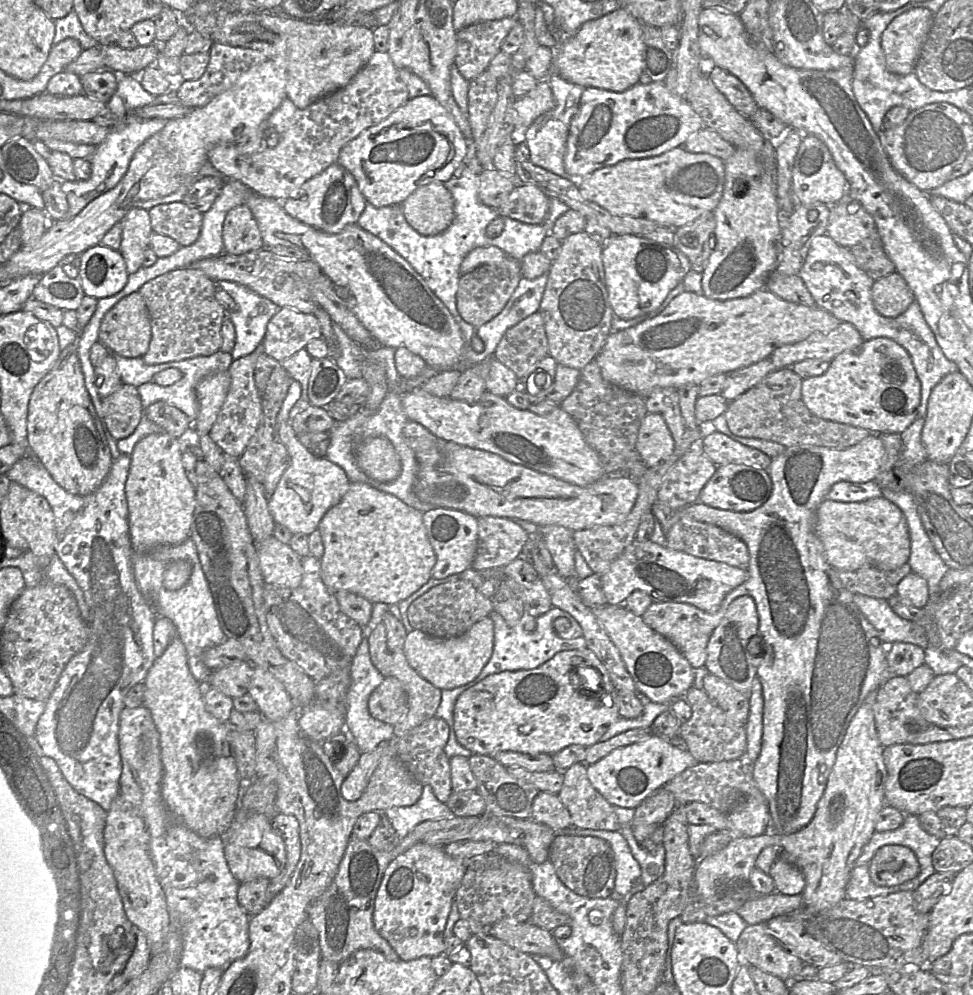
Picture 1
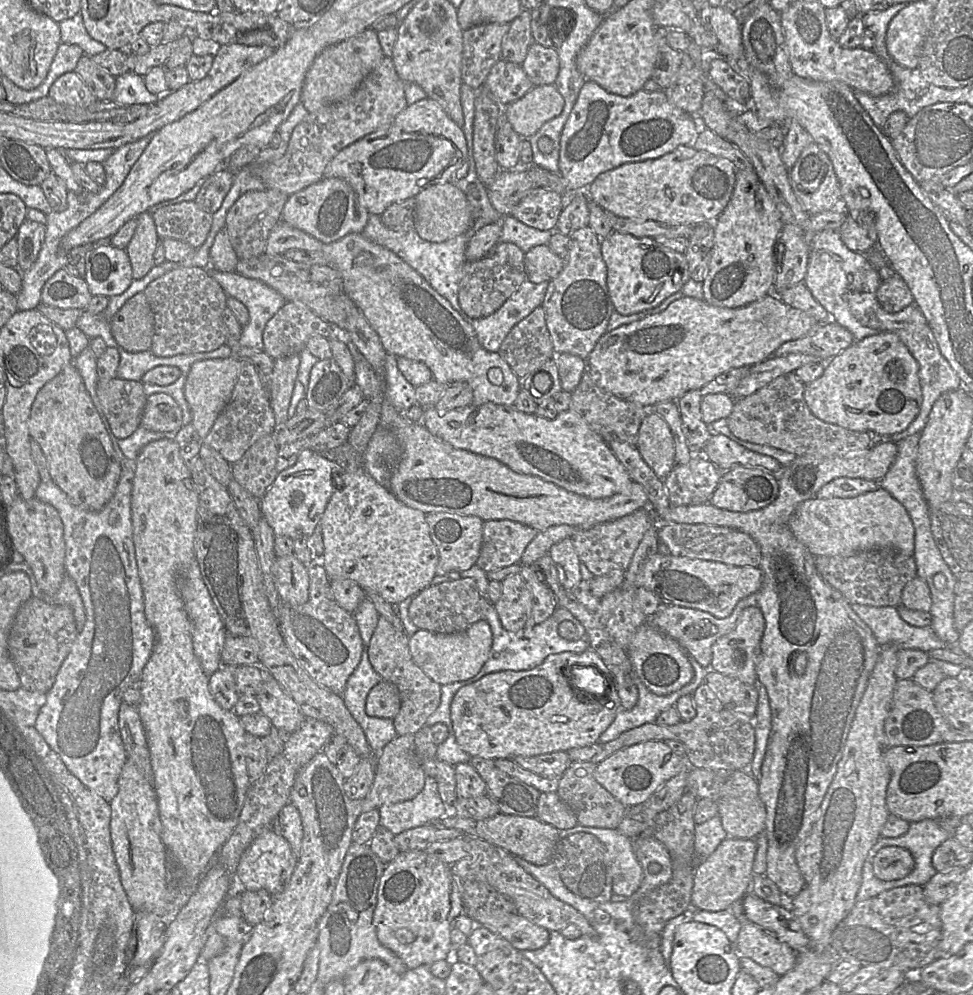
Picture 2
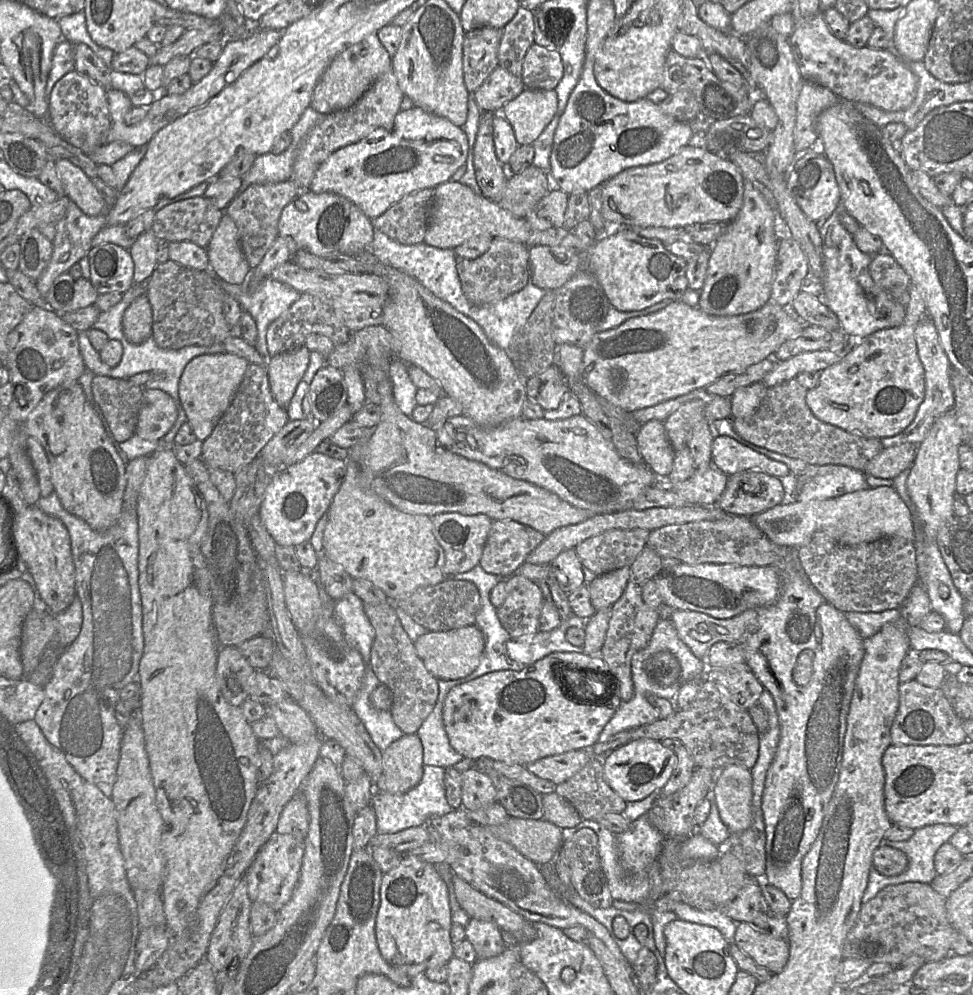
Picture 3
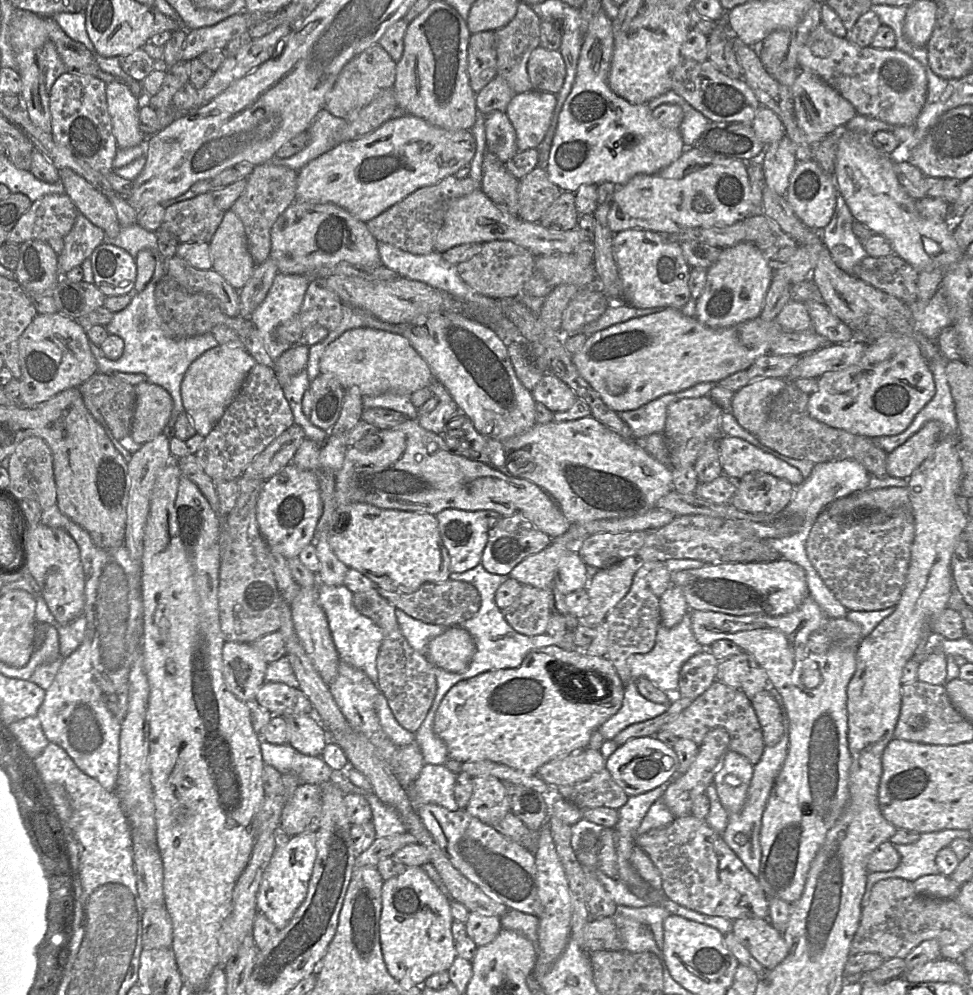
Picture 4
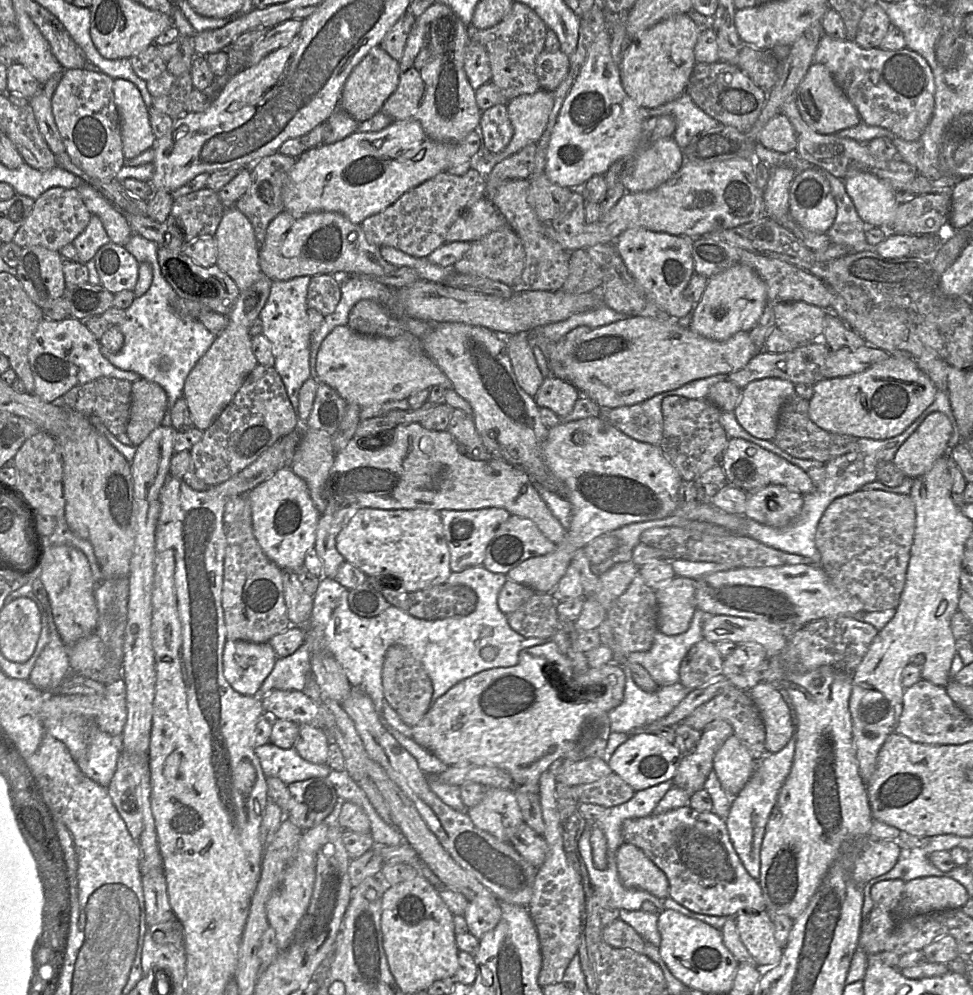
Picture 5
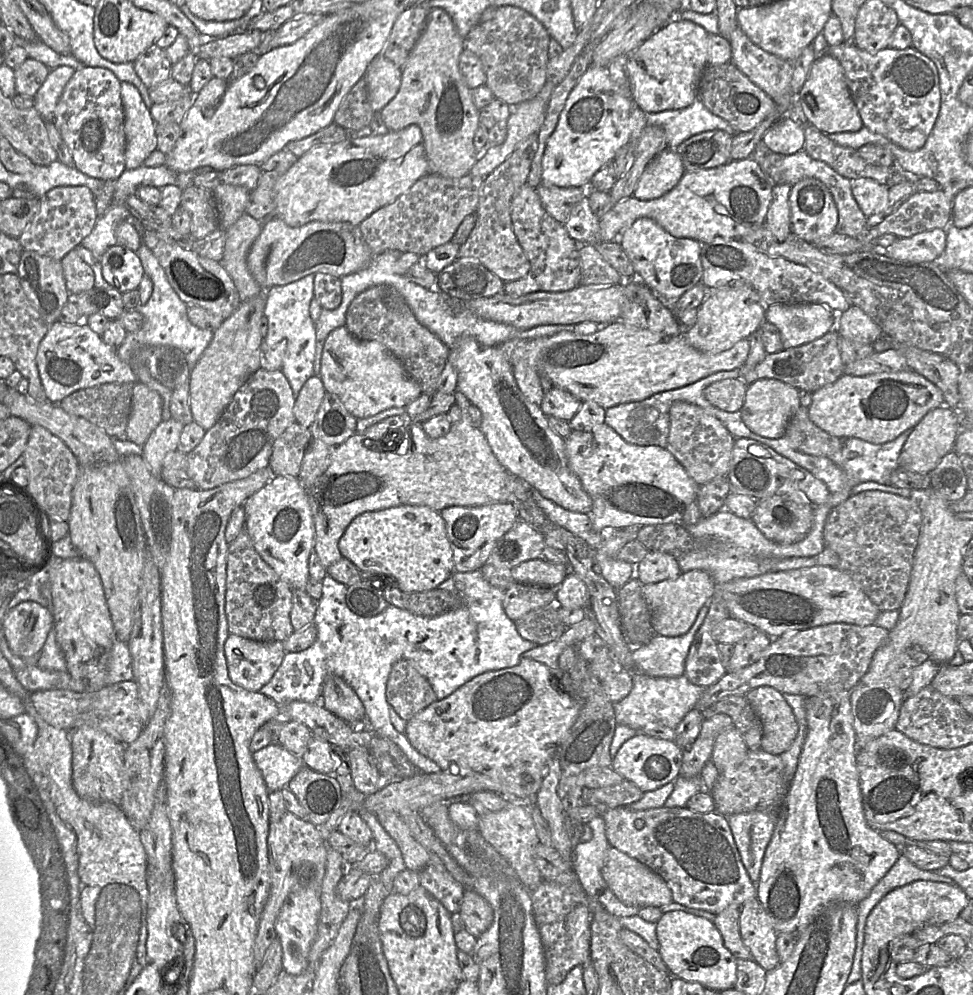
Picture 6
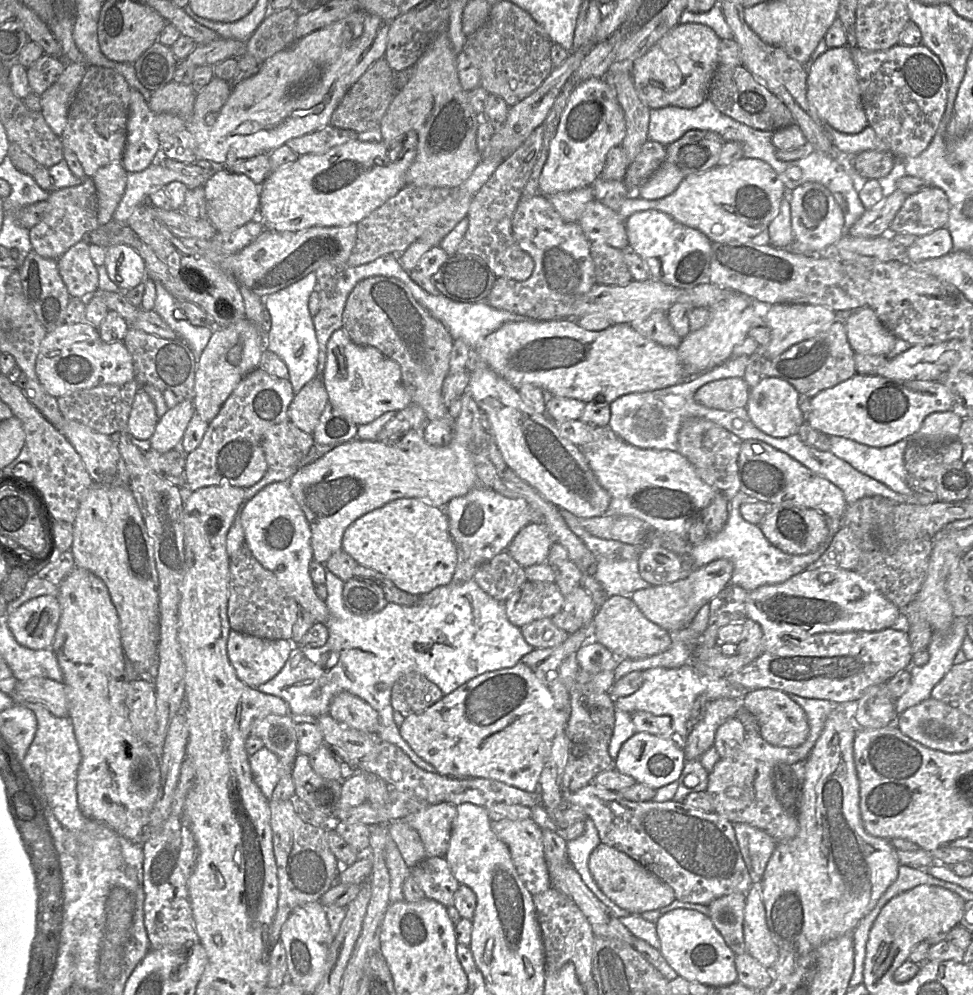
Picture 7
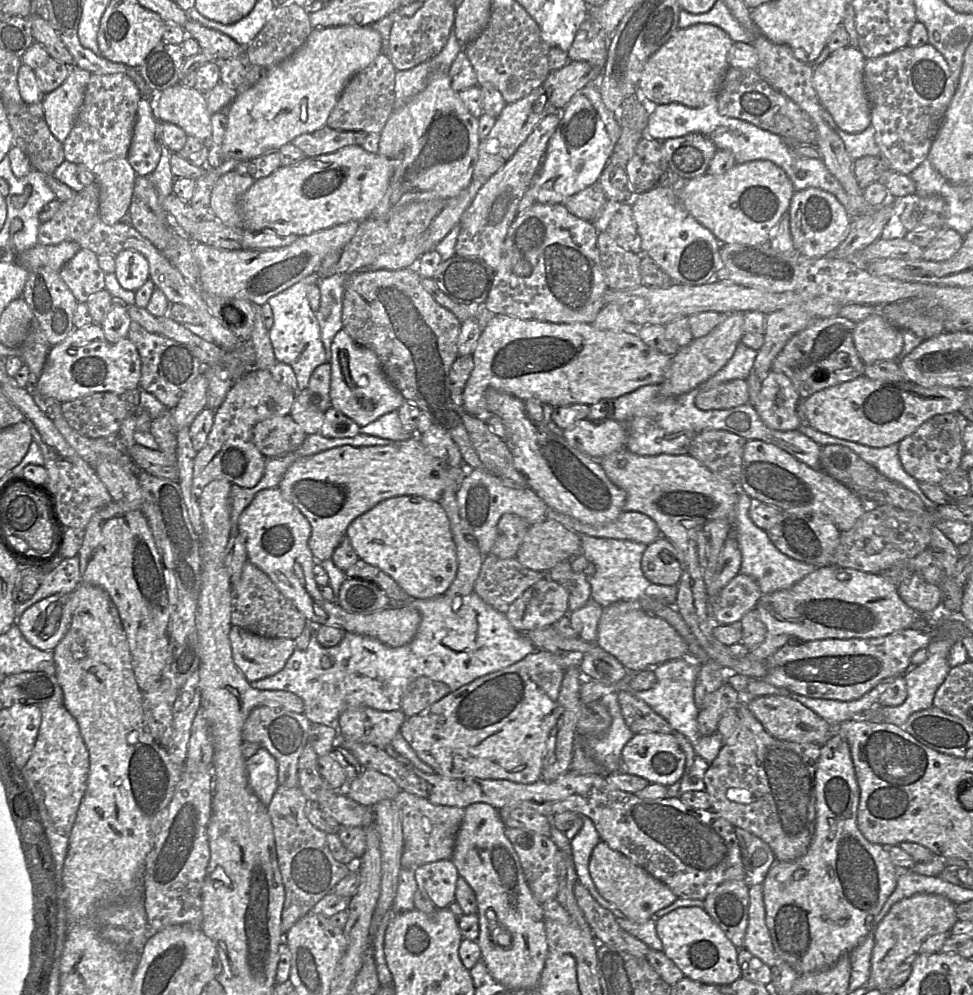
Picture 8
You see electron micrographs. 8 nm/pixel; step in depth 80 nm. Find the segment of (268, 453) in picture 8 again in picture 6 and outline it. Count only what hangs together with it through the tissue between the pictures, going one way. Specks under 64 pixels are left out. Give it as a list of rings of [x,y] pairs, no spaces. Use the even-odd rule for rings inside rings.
[[[290,425],[273,443],[269,466],[274,474],[298,477],[304,454],[313,437],[308,428]]]

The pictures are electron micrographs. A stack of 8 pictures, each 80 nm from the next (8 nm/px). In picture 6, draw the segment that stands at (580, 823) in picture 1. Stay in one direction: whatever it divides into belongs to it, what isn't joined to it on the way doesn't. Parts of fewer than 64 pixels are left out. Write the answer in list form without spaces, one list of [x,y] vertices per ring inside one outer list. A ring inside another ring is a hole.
[[[626,779],[620,783],[602,787],[602,788],[587,788],[582,790],[583,804],[596,804],[603,803],[610,808],[619,806],[627,806],[641,799],[644,792],[633,782]]]

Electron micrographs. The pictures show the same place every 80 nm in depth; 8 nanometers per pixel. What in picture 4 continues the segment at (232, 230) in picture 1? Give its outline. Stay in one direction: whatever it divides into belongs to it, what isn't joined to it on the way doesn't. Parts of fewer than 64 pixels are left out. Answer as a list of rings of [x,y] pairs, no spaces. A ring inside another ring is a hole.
[[[273,163],[255,166],[247,176],[247,185],[231,210],[244,225],[249,253],[257,265],[270,255],[270,232],[277,218],[296,200],[297,172]]]

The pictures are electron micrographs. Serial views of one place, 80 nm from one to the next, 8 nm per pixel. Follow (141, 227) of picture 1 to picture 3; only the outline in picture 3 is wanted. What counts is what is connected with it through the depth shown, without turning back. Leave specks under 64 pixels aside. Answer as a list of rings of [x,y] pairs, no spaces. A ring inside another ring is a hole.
[[[152,229],[144,231],[127,249],[134,262],[134,283],[139,284],[150,277],[157,266],[158,239]]]

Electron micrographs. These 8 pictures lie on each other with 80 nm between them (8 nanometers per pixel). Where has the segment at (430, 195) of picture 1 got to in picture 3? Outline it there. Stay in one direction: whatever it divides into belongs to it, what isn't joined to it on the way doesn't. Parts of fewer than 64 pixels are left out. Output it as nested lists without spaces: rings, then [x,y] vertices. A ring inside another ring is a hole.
[[[448,181],[434,188],[433,200],[429,208],[428,226],[424,243],[439,249],[451,249],[465,241],[483,234],[494,239],[507,239],[526,247],[558,247],[561,237],[551,237],[550,229],[536,230],[524,218],[516,217],[497,203],[481,194],[476,194],[461,182]]]

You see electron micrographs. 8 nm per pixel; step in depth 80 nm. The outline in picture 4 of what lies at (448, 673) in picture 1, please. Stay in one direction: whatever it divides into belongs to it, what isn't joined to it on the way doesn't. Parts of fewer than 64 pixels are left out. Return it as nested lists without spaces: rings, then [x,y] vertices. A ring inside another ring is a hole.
[[[451,627],[429,642],[425,655],[433,666],[461,673],[469,667],[475,649],[474,639],[467,630]]]

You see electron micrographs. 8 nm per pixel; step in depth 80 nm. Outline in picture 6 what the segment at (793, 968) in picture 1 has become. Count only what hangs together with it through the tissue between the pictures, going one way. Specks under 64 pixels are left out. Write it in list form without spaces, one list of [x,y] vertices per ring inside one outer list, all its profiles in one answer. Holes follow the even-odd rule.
[[[756,896],[740,906],[739,928],[744,945],[763,969],[772,970],[781,962],[776,949],[777,932]]]

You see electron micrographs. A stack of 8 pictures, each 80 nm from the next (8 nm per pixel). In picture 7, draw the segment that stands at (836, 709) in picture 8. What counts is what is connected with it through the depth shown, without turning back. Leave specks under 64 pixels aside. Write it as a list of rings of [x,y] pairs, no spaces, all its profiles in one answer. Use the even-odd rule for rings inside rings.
[[[795,694],[789,695],[790,698],[799,704],[805,711],[810,725],[810,733],[808,738],[800,746],[796,747],[798,751],[799,760],[805,761],[810,754],[813,746],[819,738],[826,719],[831,712],[838,707],[838,705],[852,705],[852,704],[838,704],[829,700],[811,699],[801,697]]]

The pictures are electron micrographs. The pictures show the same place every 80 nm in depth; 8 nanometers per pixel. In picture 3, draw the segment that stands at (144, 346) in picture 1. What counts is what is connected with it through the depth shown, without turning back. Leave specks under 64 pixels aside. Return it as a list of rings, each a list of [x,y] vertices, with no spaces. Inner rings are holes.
[[[146,295],[136,298],[125,310],[122,329],[126,339],[132,344],[142,344],[152,337],[153,312]]]

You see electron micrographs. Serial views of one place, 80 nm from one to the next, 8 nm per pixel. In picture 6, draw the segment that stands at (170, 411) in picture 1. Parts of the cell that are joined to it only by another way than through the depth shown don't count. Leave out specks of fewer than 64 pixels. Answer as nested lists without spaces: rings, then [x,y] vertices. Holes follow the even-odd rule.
[[[136,382],[132,394],[132,407],[126,427],[128,439],[144,445],[162,420],[163,400],[158,392],[142,382]]]

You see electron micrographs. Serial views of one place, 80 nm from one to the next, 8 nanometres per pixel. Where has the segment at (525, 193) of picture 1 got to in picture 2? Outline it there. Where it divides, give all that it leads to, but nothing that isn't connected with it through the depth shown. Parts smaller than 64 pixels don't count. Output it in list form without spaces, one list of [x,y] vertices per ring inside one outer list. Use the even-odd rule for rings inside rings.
[[[535,187],[513,208],[511,216],[523,224],[542,231],[555,231],[567,197]]]

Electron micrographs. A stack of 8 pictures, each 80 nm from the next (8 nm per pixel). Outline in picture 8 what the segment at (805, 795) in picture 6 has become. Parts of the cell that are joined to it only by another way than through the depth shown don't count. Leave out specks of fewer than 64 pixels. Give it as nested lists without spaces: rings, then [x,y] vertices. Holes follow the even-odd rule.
[[[838,733],[834,734],[825,744],[821,745],[821,752],[816,769],[816,823],[811,844],[807,852],[792,861],[779,861],[769,869],[762,883],[763,897],[766,910],[766,925],[768,927],[778,961],[789,964],[798,974],[823,970],[832,966],[841,956],[849,954],[870,932],[876,915],[881,911],[884,903],[896,887],[899,869],[891,861],[885,846],[868,841],[858,827],[858,808],[860,803],[860,788],[856,778],[854,763],[849,744]]]

